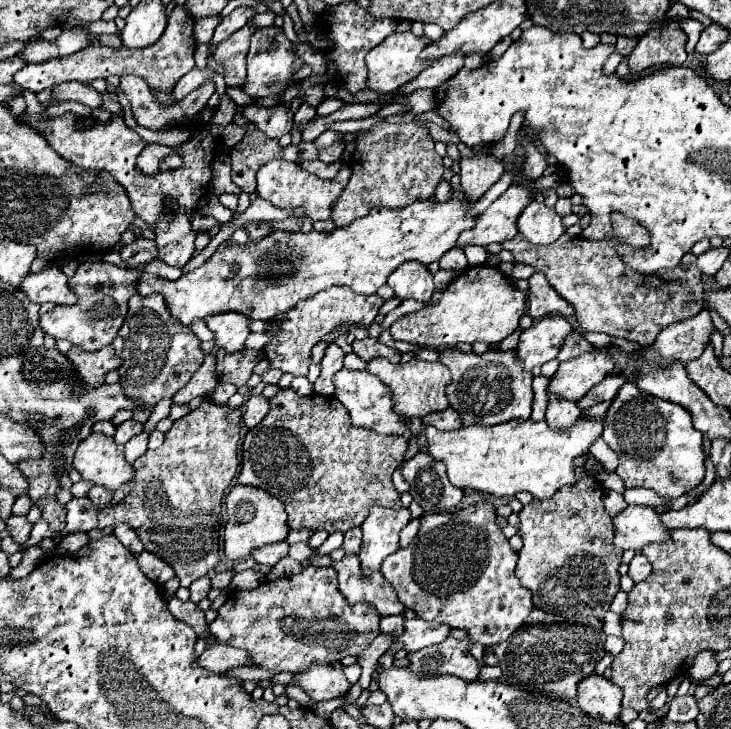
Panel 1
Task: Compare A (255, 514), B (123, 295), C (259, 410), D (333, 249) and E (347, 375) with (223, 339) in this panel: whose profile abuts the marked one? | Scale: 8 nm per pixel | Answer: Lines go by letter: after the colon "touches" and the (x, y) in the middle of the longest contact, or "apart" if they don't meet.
A: apart
B: apart
C: apart
D: touches (230, 311)
E: apart

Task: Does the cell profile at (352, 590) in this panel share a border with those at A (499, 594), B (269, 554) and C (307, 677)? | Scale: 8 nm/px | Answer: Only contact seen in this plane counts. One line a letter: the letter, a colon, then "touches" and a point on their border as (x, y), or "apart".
A: touches (393, 587)
B: apart
C: apart

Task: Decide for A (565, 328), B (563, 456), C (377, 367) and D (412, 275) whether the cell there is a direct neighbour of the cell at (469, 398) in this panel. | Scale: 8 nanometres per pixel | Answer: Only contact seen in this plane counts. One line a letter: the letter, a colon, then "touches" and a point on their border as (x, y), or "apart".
A: touches (522, 362)
B: touches (496, 423)
C: touches (448, 381)
D: apart

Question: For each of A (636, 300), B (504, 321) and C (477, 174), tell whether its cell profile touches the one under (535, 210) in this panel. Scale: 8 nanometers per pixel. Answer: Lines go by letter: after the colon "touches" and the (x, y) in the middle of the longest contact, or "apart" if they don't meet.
A: touches (538, 243)
B: apart
C: apart

